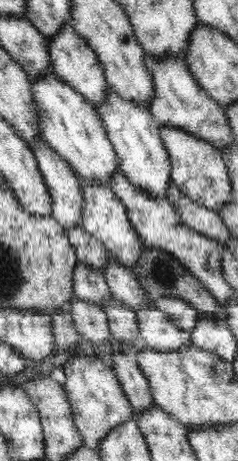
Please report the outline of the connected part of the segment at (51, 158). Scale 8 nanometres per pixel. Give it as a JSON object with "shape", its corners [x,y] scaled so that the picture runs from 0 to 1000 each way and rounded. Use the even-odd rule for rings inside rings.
{"shape":[[[189,306],[130,308],[164,369],[218,432],[214,471],[273,499],[349,486],[349,414],[298,358],[239,334]]]}

